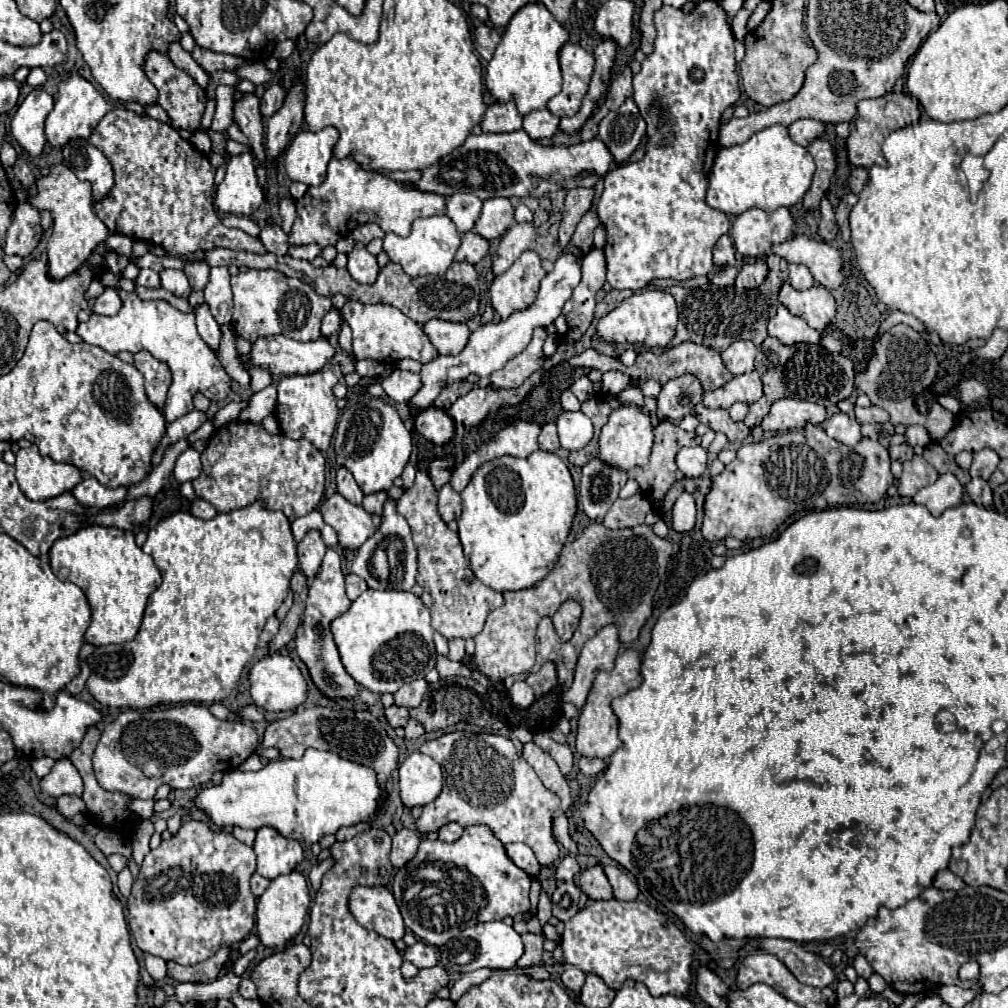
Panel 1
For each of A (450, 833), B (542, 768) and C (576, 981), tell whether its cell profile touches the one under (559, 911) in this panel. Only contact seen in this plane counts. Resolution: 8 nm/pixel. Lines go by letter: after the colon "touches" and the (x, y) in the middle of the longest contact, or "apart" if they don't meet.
A: apart
B: apart
C: apart

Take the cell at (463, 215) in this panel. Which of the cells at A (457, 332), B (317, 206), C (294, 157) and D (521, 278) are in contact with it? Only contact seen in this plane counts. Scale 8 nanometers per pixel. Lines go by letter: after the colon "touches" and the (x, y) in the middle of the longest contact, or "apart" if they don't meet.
A: apart
B: touches (445, 205)
C: apart
D: apart

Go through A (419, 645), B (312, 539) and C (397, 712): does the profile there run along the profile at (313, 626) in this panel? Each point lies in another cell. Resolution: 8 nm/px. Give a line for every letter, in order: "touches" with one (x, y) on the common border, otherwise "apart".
A: touches (339, 651)
B: touches (319, 565)
C: apart

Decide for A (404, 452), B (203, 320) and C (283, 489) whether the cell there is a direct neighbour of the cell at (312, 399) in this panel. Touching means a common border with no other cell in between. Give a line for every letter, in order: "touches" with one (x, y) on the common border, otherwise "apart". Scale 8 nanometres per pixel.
A: touches (335, 429)
B: apart
C: touches (306, 439)

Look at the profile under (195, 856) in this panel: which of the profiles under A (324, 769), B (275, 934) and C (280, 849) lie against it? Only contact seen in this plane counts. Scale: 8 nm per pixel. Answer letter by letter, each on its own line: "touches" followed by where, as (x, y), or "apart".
A: touches (221, 828)
B: touches (255, 912)
C: touches (256, 857)

